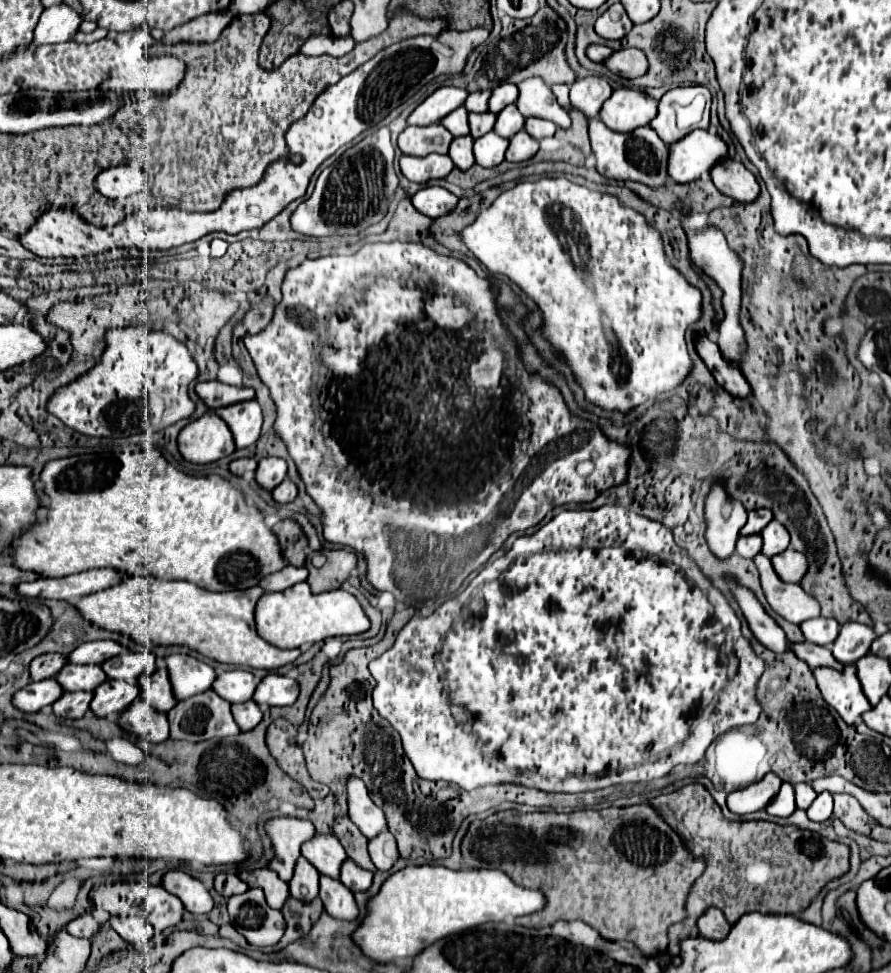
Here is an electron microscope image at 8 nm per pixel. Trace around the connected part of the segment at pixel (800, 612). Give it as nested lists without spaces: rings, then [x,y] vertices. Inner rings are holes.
[[[758,553],[754,557],[754,563],[760,571],[760,583],[762,583],[766,601],[780,617],[784,617],[786,621],[796,623],[796,625],[806,619],[820,617],[818,601],[814,601],[814,597],[808,595],[800,585],[784,583],[776,575],[776,571],[766,555]]]

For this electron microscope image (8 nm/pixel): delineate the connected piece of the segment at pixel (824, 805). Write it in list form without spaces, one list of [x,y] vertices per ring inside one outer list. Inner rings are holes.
[[[826,791],[820,793],[820,795],[814,799],[814,803],[810,805],[810,809],[806,811],[806,815],[808,815],[808,819],[818,821],[818,823],[828,821],[828,819],[832,817],[832,795],[826,793]]]

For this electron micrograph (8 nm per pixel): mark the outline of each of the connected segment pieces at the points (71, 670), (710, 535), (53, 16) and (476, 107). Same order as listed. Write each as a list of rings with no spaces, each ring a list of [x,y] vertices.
[[[66,663],[56,675],[56,681],[62,685],[64,693],[94,691],[104,679],[106,679],[106,675],[102,673],[100,665],[72,665],[72,663]]]
[[[722,481],[710,487],[704,501],[706,541],[716,557],[728,557],[734,553],[740,529],[746,523],[746,509],[740,501],[734,501]]]
[[[60,3],[60,5],[48,7],[48,9],[44,9],[44,13],[36,25],[30,47],[38,47],[44,43],[56,45],[56,43],[70,41],[70,37],[78,31],[80,23],[82,23],[82,17],[68,5]]]
[[[474,91],[464,101],[464,107],[470,113],[486,113],[488,111],[488,99],[490,99],[490,91]]]

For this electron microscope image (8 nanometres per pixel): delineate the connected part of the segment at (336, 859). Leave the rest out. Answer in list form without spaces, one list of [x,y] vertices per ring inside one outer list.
[[[316,833],[306,845],[302,845],[302,855],[318,869],[318,873],[338,879],[340,865],[344,859],[348,859],[344,847],[334,835],[320,835]]]

